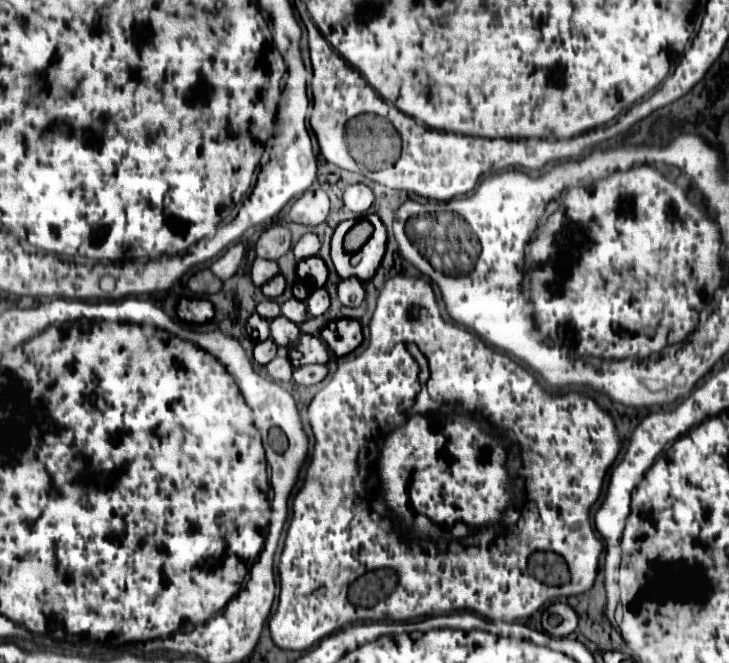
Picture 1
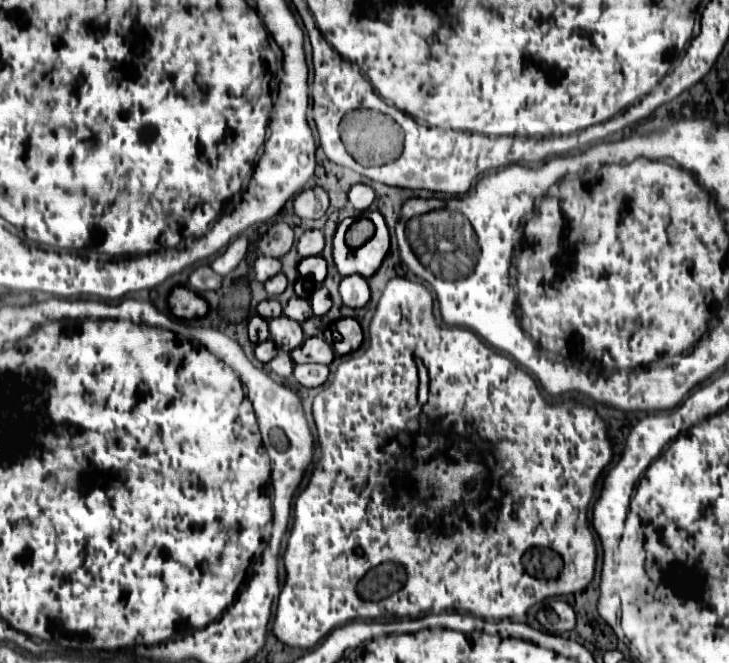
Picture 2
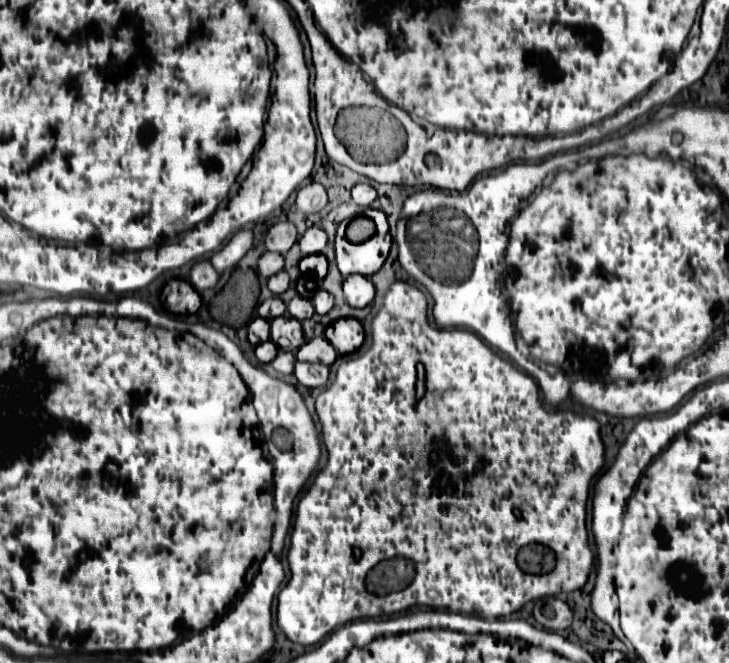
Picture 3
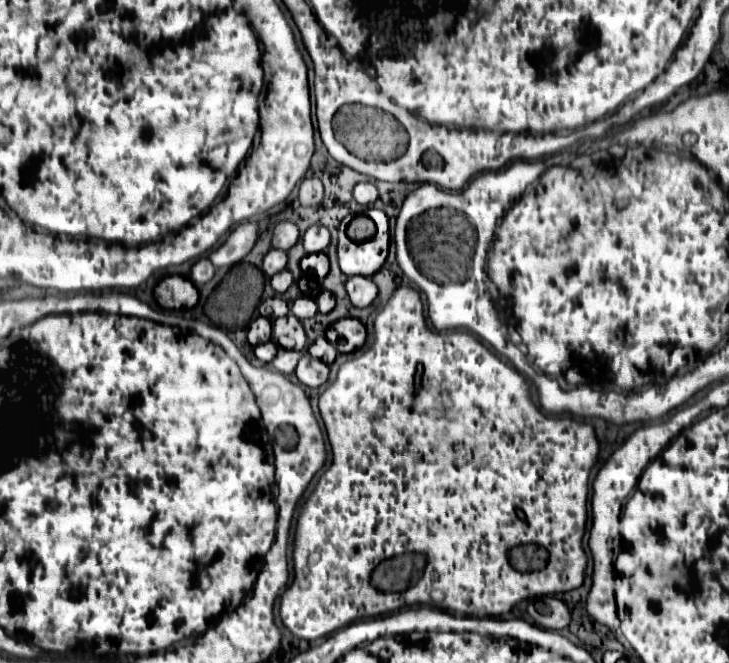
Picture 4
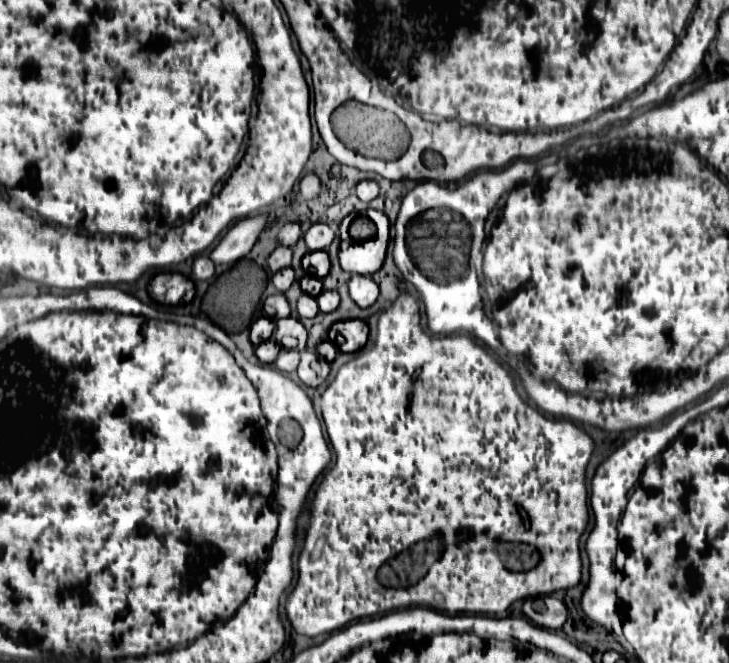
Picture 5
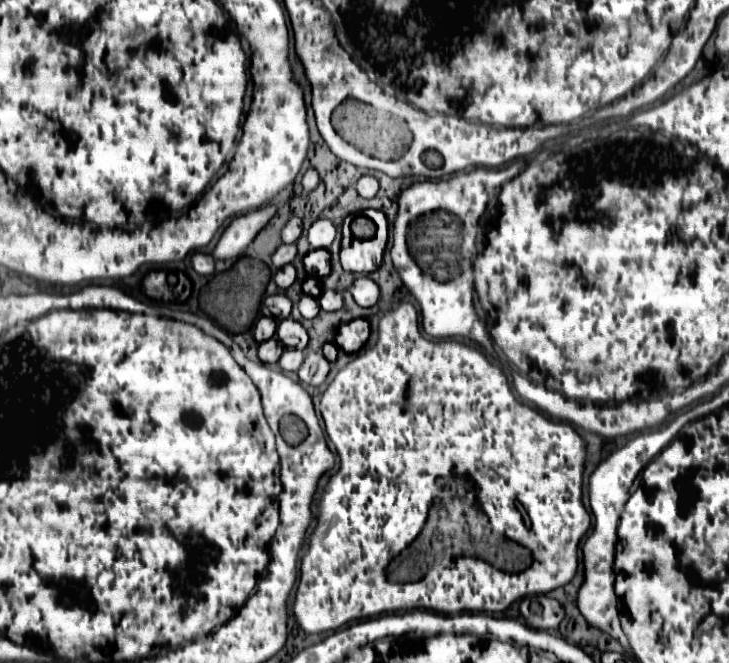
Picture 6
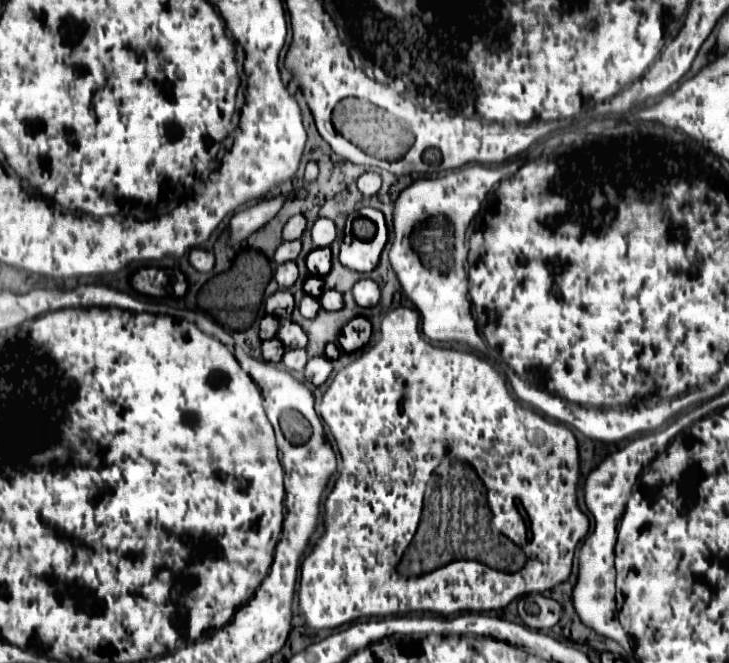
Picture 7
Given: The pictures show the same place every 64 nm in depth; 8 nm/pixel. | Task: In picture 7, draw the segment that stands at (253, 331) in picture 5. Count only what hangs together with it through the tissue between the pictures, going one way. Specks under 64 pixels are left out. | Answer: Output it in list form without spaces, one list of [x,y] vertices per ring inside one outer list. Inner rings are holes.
[[[264,316],[264,318],[260,320],[260,338],[262,338],[262,340],[274,338],[274,336],[278,334],[278,328],[280,328],[278,318],[274,318],[274,316]]]

